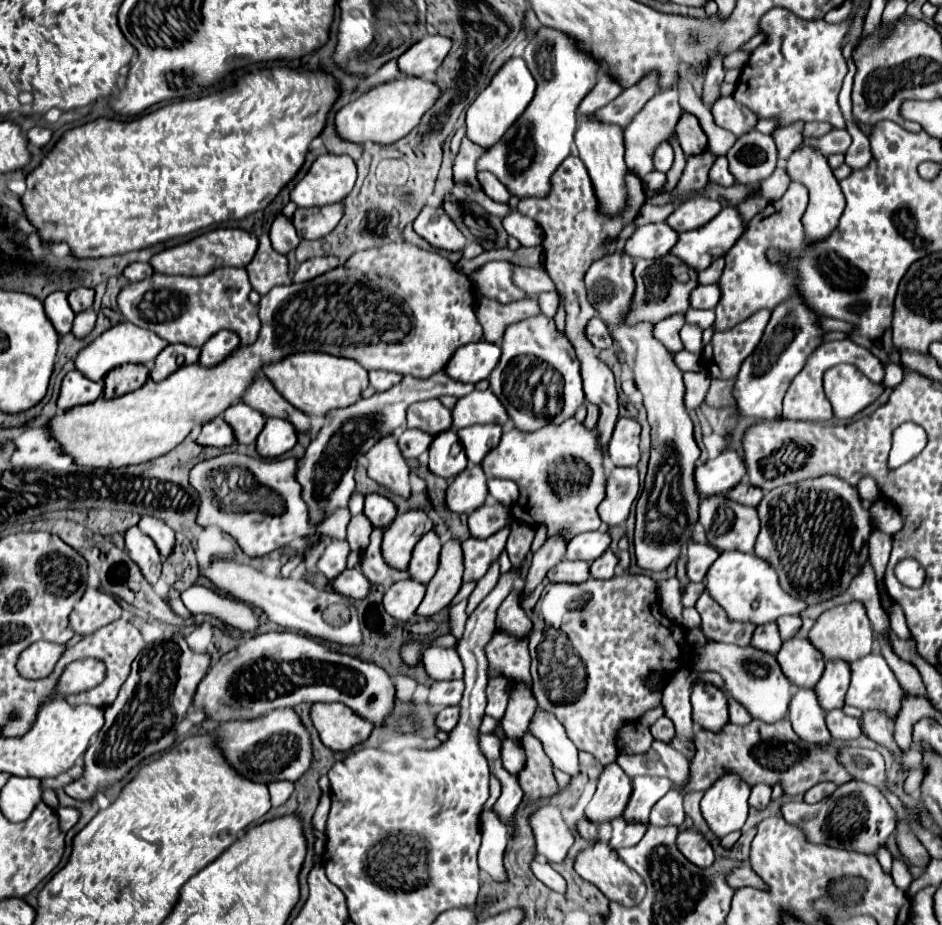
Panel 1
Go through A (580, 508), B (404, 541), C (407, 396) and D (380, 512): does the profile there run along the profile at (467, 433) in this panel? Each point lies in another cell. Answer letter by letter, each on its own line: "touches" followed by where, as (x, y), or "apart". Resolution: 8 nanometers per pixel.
A: touches (496, 446)
B: apart
C: apart
D: apart

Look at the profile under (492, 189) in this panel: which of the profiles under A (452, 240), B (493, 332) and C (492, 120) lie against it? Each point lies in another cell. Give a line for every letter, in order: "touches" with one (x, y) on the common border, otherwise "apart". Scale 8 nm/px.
A: apart
B: apart
C: apart

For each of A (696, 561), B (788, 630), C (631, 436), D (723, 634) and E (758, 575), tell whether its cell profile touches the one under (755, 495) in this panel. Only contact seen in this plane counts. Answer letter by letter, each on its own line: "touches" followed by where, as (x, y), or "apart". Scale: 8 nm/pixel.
A: apart
B: apart
C: apart
D: apart
E: apart

